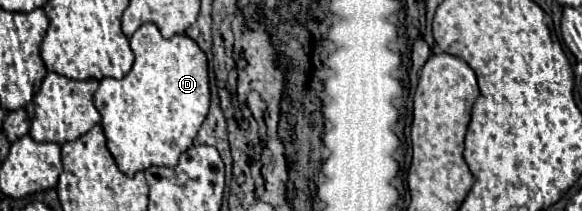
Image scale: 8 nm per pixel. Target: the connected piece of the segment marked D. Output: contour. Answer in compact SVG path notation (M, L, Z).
M144 23L130 37L130 47L134 51L134 65L130 73L122 79L100 81L100 87L94 95L96 109L102 115L102 127L108 139L108 149L122 173L132 177L138 171L144 171L152 165L174 167L178 157L194 143L198 129L210 107L210 87L208 87L208 59L204 51L188 35L178 33L170 39L164 39L154 23Z

